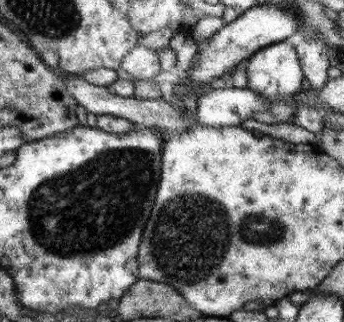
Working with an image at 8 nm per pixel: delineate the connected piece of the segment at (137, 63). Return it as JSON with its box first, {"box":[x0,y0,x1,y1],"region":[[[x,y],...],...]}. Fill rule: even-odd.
{"box":[121,42,163,81],"region":[[[137,42],[137,45],[123,57],[121,67],[134,80],[156,81],[162,78],[163,71],[160,68],[158,54],[145,48]]]}

